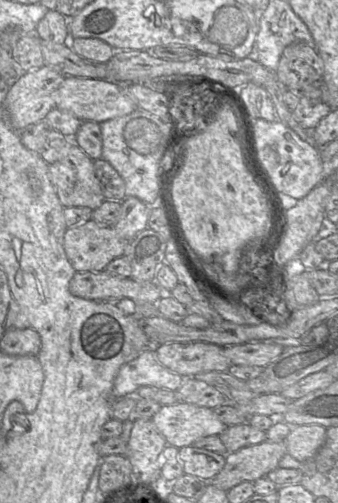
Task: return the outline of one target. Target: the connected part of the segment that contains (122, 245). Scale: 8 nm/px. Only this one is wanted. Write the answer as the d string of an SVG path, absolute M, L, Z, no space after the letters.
M92 219L69 227L64 235L64 249L76 272L103 271L112 260L124 254L126 246L127 241L119 237L113 226L100 225Z

